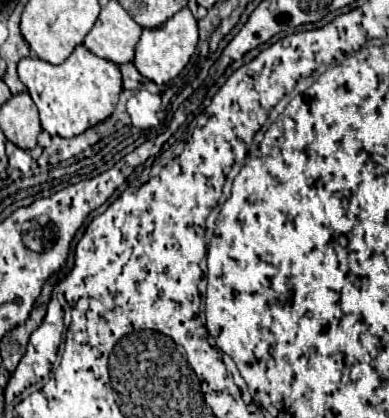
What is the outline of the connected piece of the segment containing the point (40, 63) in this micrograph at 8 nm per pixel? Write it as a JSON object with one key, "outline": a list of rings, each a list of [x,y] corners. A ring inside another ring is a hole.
{"outline":[[[78,46],[68,60],[58,66],[40,58],[22,58],[22,62],[18,62],[18,76],[40,110],[42,128],[50,136],[62,138],[74,138],[106,120],[114,112],[122,92],[122,74],[118,64],[92,54],[86,46]]]}

